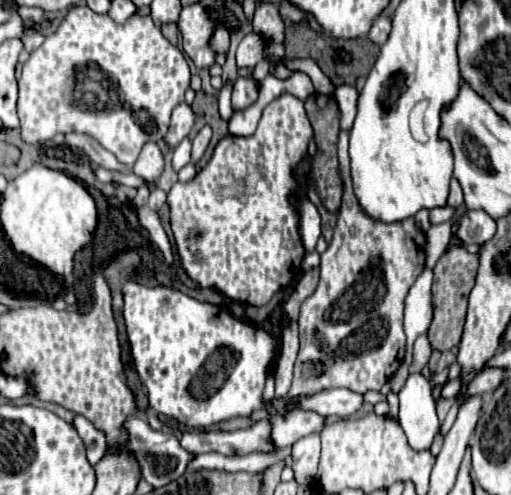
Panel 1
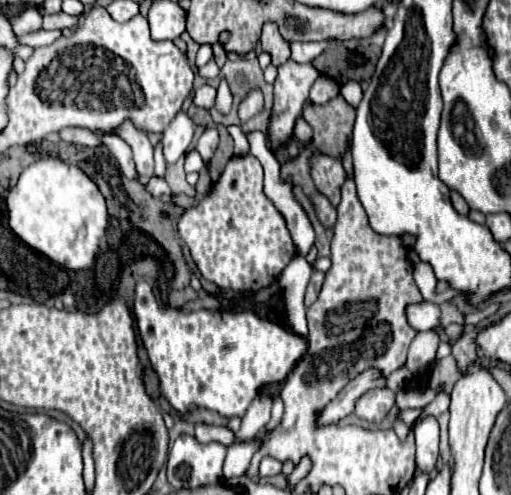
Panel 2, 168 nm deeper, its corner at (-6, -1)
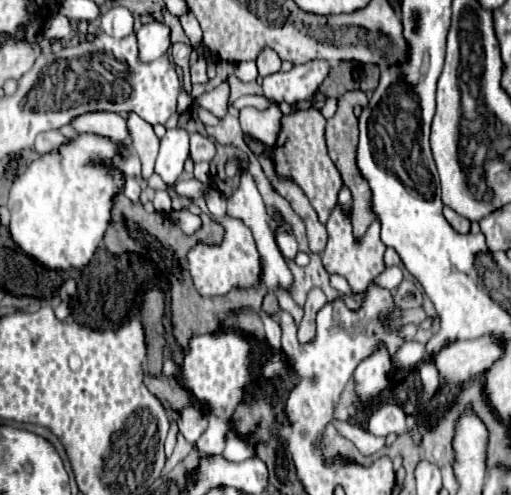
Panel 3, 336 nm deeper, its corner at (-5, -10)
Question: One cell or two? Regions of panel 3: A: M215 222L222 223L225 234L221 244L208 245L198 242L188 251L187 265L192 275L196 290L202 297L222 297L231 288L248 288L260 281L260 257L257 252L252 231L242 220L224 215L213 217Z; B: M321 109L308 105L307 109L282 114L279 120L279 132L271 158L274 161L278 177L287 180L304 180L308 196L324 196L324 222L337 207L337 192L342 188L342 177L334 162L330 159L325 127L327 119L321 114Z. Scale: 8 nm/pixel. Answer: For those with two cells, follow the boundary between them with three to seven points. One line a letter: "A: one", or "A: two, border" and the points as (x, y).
A: one
B: one

